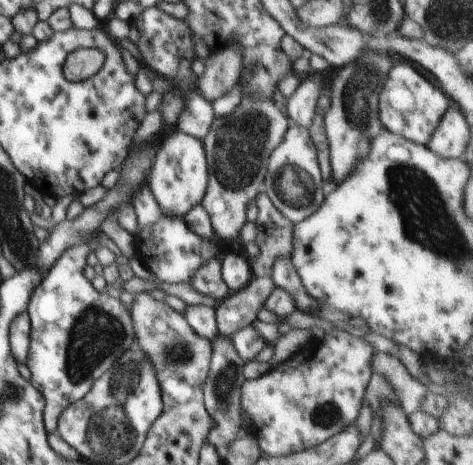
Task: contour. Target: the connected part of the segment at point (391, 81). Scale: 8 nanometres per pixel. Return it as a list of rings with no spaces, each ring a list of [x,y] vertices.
[[[409,61],[392,66],[379,96],[380,122],[392,134],[427,146],[440,119],[452,100],[440,88],[433,86]]]

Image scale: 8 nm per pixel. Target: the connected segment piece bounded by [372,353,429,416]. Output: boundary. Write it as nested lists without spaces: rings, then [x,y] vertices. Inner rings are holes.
[[[374,353],[372,372],[374,376],[392,384],[392,390],[400,402],[400,408],[407,416],[421,410],[422,400],[429,389],[408,373],[398,356]]]

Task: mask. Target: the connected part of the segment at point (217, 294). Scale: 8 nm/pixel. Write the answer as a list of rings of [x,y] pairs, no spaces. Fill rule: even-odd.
[[[215,257],[206,261],[191,278],[191,285],[202,294],[213,298],[217,304],[223,301],[230,290],[221,276],[222,262]]]

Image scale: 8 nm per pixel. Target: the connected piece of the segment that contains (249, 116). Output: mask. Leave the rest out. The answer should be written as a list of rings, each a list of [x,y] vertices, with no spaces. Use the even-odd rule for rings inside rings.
[[[243,96],[236,110],[228,116],[214,117],[204,139],[208,186],[202,208],[208,212],[216,240],[233,240],[247,222],[247,206],[256,200],[265,186],[270,154],[282,142],[288,128],[286,116],[272,100],[264,96]]]

